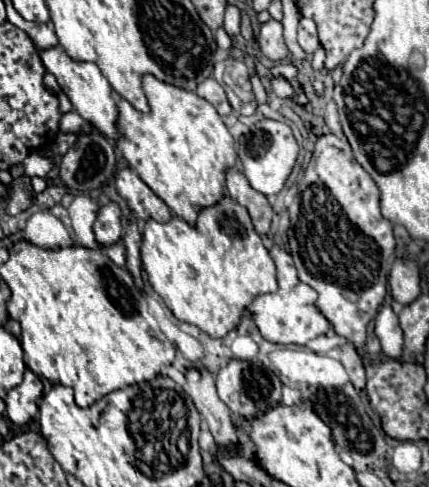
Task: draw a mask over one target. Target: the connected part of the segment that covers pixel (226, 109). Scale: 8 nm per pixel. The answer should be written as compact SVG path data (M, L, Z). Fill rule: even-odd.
M210 76L208 80L204 80L204 84L200 84L200 88L196 88L196 94L202 96L204 100L208 100L220 116L226 116L232 112L228 100L226 100L226 94L224 94L224 88Z

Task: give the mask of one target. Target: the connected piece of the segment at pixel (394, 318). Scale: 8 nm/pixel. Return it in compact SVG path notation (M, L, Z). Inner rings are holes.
M382 306L382 310L376 316L376 336L380 338L382 352L388 358L400 358L402 354L402 342L404 334L398 322L398 314L392 310L392 306Z

